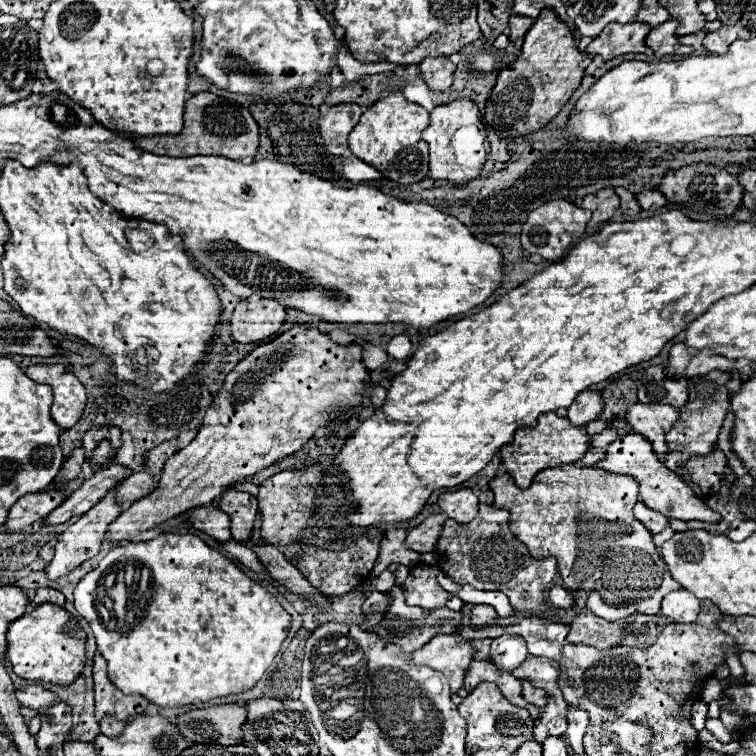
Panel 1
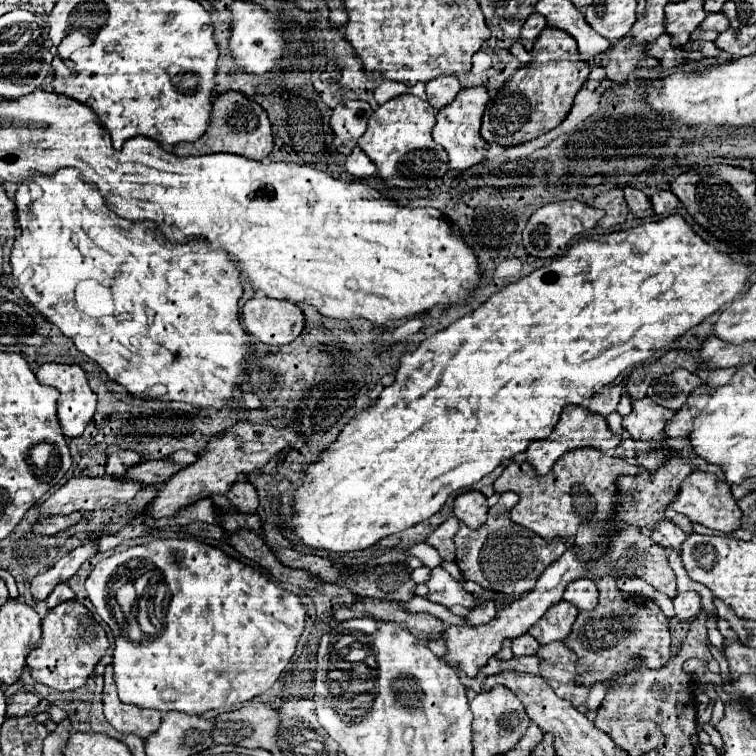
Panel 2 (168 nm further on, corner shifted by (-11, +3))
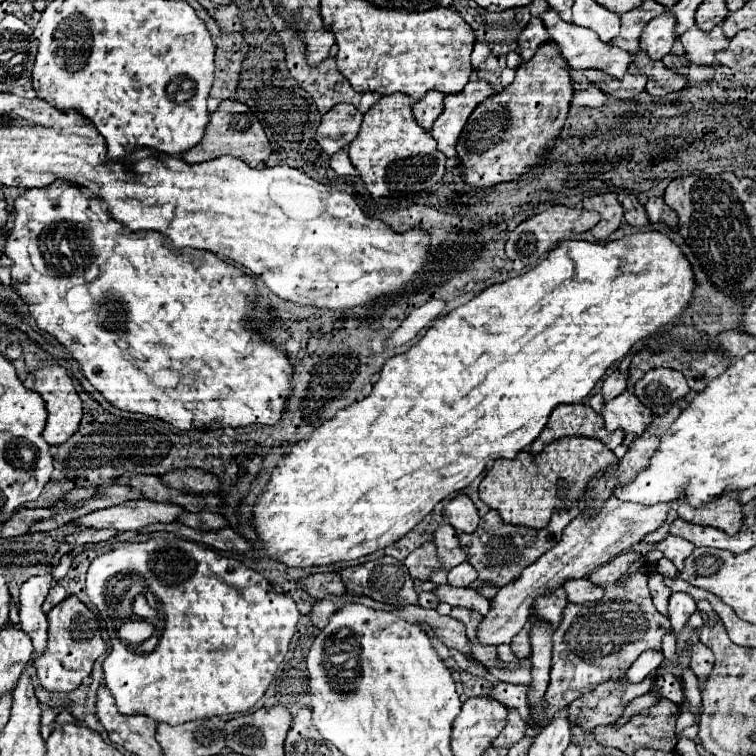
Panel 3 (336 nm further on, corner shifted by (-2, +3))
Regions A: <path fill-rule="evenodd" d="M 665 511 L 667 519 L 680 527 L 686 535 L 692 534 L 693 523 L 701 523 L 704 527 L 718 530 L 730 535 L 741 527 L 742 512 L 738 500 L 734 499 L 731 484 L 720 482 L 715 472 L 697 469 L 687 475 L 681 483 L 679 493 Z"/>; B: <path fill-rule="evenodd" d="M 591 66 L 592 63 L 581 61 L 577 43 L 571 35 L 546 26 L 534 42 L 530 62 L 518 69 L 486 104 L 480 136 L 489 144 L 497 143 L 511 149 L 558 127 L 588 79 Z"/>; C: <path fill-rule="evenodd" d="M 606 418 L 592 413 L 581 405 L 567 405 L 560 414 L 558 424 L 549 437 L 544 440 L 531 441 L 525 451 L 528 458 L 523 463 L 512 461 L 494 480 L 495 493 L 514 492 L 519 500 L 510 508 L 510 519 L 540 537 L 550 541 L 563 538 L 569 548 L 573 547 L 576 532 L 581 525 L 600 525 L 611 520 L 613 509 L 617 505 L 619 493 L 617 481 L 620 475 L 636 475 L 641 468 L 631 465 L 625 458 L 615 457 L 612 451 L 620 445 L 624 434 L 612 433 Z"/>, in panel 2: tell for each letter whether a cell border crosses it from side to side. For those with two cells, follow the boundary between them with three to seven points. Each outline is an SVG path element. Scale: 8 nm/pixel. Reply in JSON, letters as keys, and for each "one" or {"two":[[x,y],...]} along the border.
{"A":{"two":[[669,508],[680,512],[692,523]]},"B":"one","C":{"two":[[611,451],[594,446],[579,446],[568,450],[543,474],[537,474],[527,459]]}}

